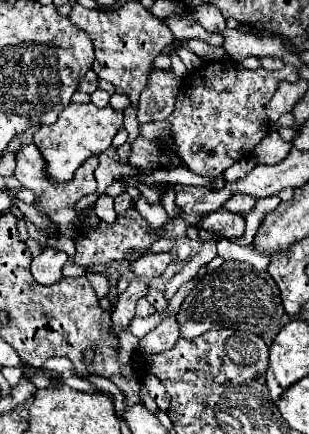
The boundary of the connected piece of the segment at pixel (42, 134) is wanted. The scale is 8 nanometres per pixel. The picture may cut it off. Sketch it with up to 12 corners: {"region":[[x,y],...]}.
{"region":[[69,103],[33,143],[55,185],[111,147],[123,113]]}

